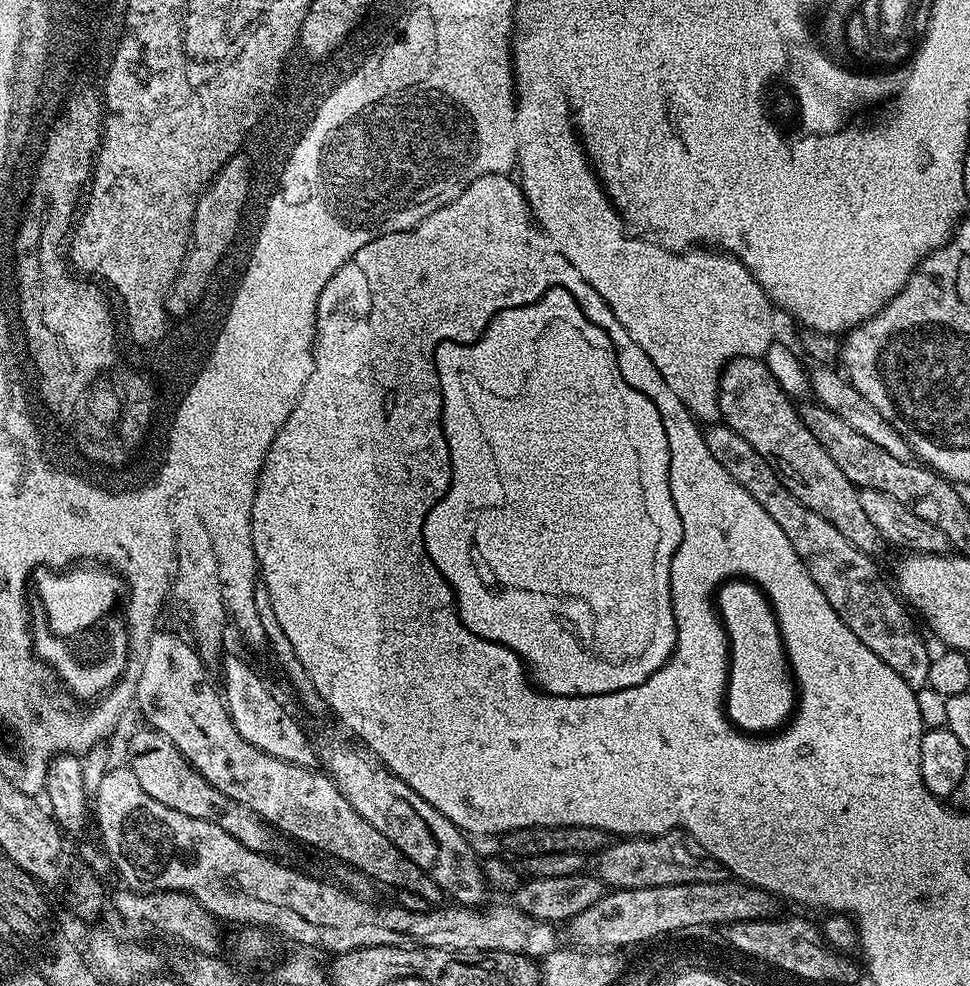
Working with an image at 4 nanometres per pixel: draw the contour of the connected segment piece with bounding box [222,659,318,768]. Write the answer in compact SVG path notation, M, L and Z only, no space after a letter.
M228 660L224 664L224 684L222 683L222 695L228 706L228 713L236 723L238 734L250 746L262 750L268 756L282 758L282 762L294 762L303 768L316 768L318 764L318 752L308 741L304 728L280 705L280 700L268 689L266 681L262 680L244 660Z

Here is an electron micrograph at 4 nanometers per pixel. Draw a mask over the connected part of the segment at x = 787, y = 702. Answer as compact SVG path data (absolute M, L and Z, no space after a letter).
M739 578L721 584L714 603L728 636L728 719L745 734L772 734L783 729L796 710L798 689L772 603L760 585Z

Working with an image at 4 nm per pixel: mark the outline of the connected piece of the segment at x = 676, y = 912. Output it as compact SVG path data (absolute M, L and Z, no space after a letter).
M743 882L718 884L671 884L657 888L609 891L590 910L567 921L568 936L577 949L589 952L624 950L627 944L656 942L669 934L684 934L694 926L727 926L743 920L775 917L777 897L765 888Z

